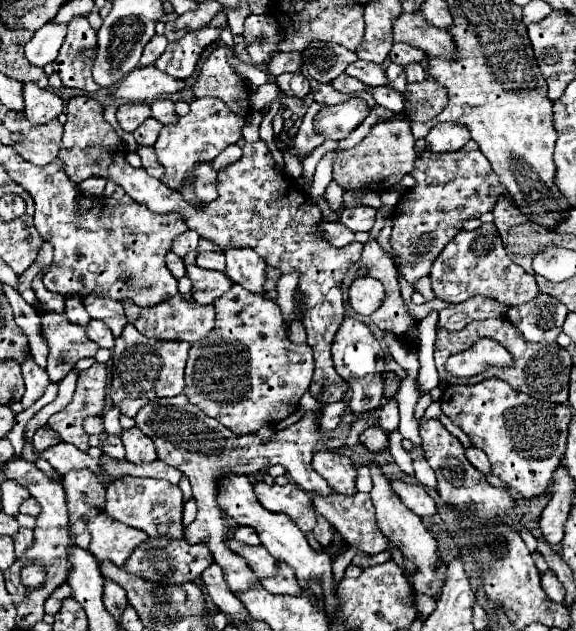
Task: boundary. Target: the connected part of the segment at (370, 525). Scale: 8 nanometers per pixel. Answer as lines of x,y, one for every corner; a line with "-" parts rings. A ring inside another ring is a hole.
333,493
333,497
313,495
313,503
315,503
315,509
345,537
347,545
357,547
365,555
377,555
381,551
389,549
389,539
381,533
381,529
377,529
375,507
371,503
371,495
369,493
357,493
353,497
339,495
339,493

